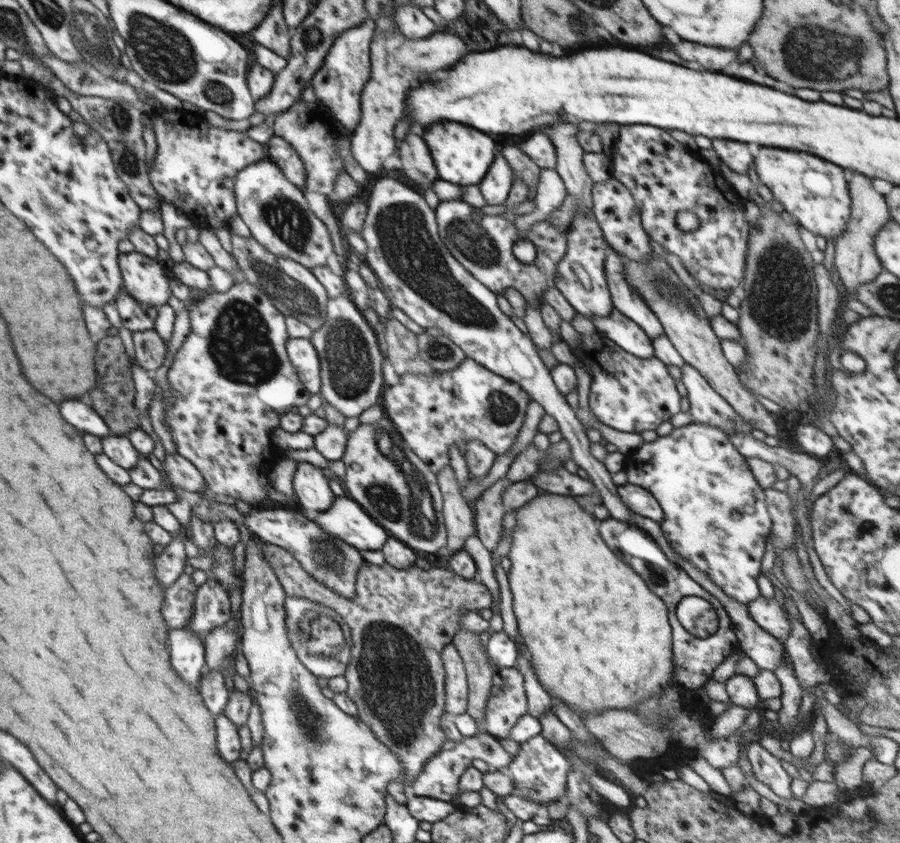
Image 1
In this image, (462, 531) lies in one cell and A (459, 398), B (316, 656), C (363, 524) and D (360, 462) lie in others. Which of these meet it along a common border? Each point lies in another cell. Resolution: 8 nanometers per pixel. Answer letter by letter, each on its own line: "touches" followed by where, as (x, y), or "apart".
A: touches (443, 469)
B: apart
C: apart
D: touches (442, 511)

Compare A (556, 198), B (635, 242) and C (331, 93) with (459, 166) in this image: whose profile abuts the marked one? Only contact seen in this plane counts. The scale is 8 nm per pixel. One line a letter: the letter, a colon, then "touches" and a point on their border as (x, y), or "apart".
A: apart
B: apart
C: apart

